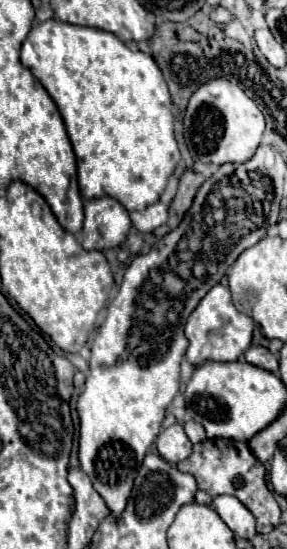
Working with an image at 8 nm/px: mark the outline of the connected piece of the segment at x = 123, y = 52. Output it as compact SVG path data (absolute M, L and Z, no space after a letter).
M49 19L31 27L25 47L21 49L21 61L59 107L77 157L83 199L115 197L127 211L145 209L157 203L179 163L179 149L173 137L175 119L169 89L153 57L141 51L131 51L113 33Z

